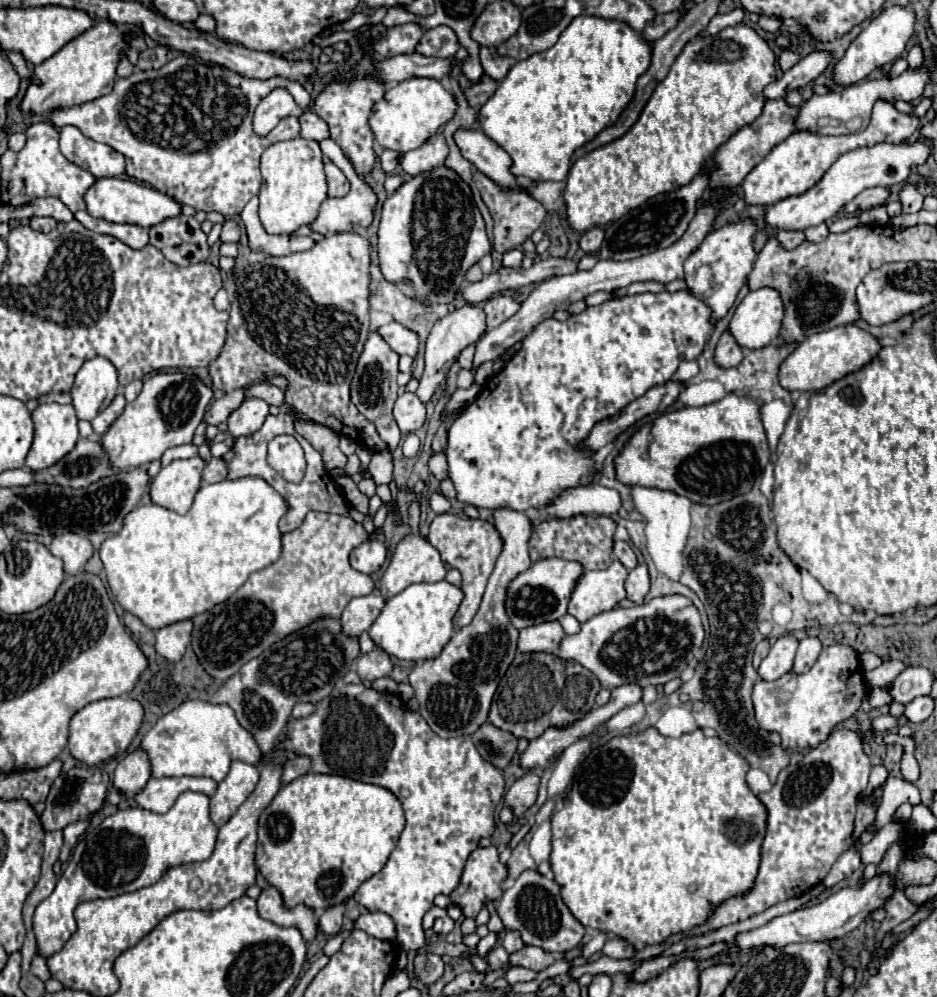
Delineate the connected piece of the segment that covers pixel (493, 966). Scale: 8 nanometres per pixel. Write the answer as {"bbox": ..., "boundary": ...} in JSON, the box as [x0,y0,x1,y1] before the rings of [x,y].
{"bbox":[485,946,509,972],"boundary":[[[495,946],[495,948],[491,948],[489,952],[487,952],[487,958],[485,958],[485,962],[487,962],[487,966],[489,966],[489,972],[491,970],[501,970],[501,968],[505,968],[509,962],[509,952],[503,948],[503,946]]]}

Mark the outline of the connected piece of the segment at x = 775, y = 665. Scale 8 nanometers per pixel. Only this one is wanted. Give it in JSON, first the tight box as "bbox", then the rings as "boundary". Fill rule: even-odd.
{"bbox":[759,634,799,680],"boundary":[[[785,634],[777,638],[769,650],[769,654],[759,664],[759,674],[763,680],[777,680],[793,668],[793,658],[797,652],[799,640],[793,634]]]}

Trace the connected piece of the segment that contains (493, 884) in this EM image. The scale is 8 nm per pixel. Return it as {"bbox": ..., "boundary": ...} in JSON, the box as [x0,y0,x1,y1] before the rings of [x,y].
{"bbox":[449,846,507,918],"boundary":[[[495,846],[473,850],[465,862],[461,882],[457,890],[449,894],[451,902],[461,908],[467,918],[475,918],[487,902],[499,900],[503,894],[503,880],[507,878],[507,866],[499,860]]]}

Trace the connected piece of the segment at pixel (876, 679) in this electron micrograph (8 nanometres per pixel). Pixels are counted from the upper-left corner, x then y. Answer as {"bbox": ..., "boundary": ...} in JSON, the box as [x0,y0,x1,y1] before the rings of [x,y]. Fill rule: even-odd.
{"bbox":[865,660,907,688],"boundary":[[[901,660],[883,662],[879,668],[875,668],[875,670],[871,670],[871,672],[865,672],[865,682],[867,682],[871,688],[875,688],[875,686],[883,688],[883,686],[887,686],[889,682],[893,682],[905,668],[907,668],[907,666],[905,666]]]}

